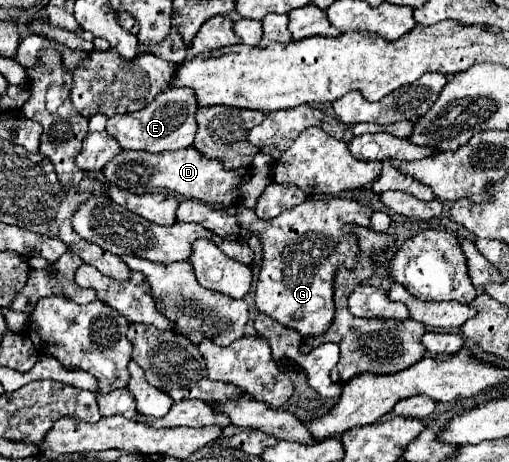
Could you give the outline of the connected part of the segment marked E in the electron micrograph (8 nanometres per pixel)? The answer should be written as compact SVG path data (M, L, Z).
M168 88L166 92L160 92L146 108L108 118L106 130L120 142L124 150L146 150L150 154L160 154L166 150L190 148L196 136L196 110L196 98L188 88Z

